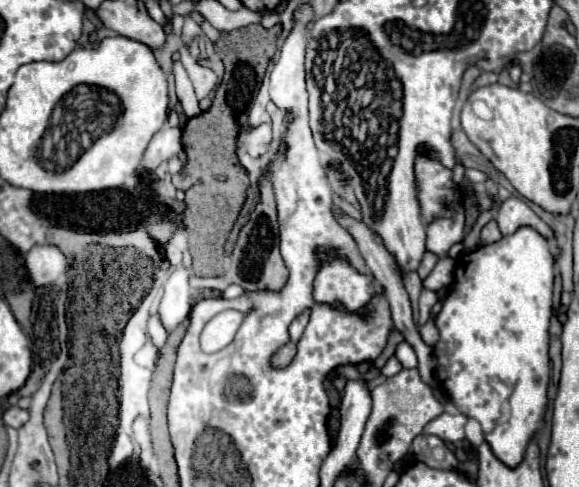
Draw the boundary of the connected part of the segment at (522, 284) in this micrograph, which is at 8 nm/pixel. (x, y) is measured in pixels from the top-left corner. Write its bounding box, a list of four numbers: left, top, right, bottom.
[434,227,554,467]

